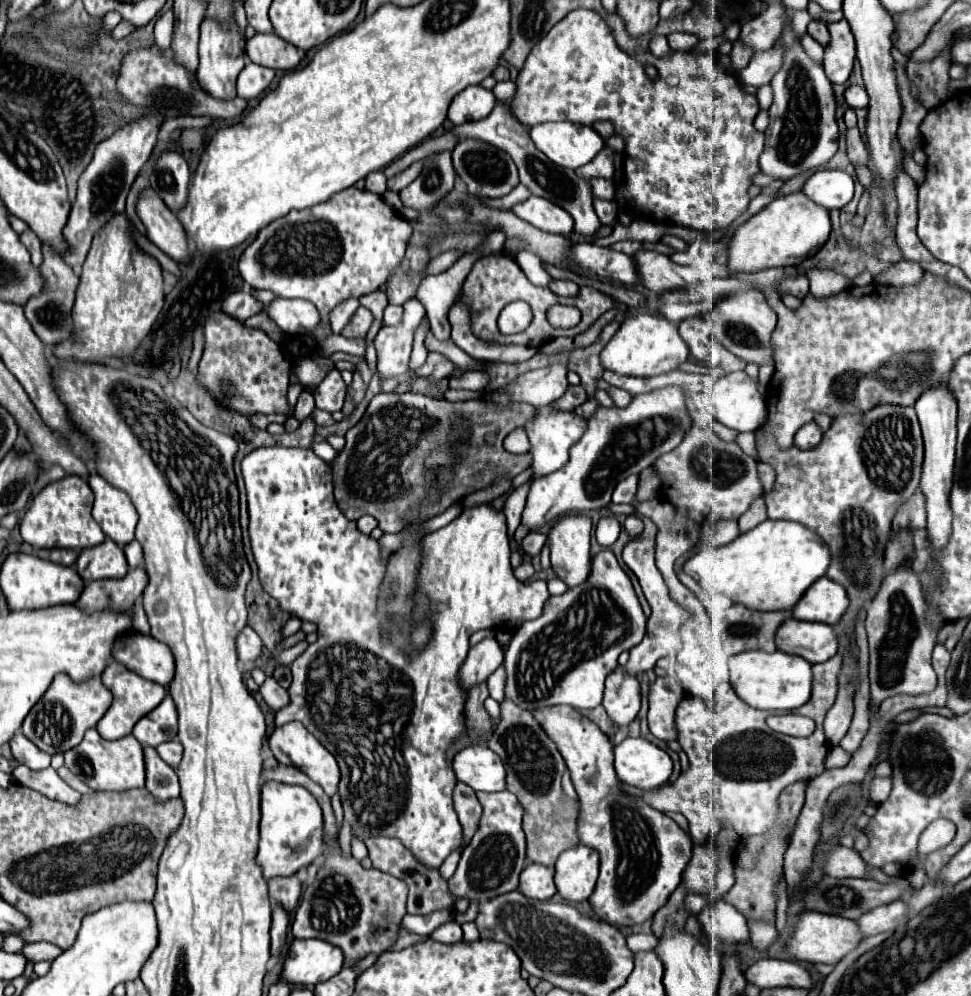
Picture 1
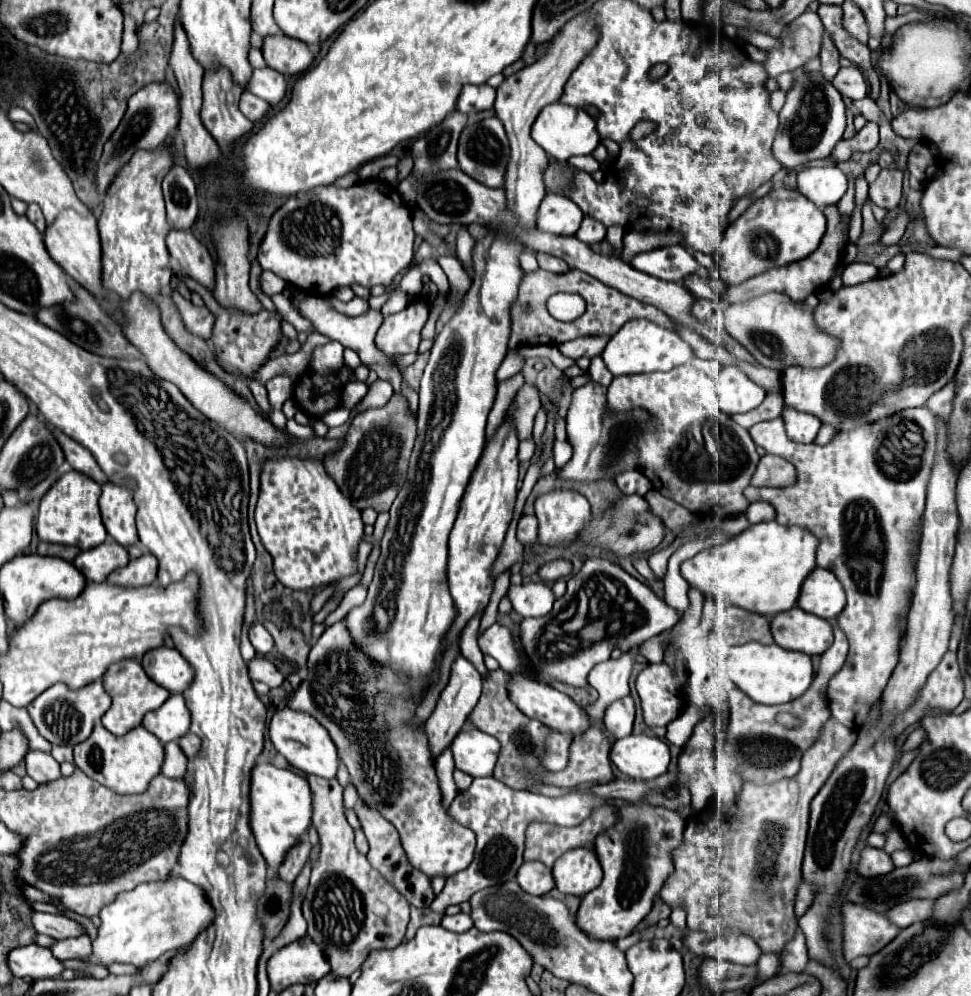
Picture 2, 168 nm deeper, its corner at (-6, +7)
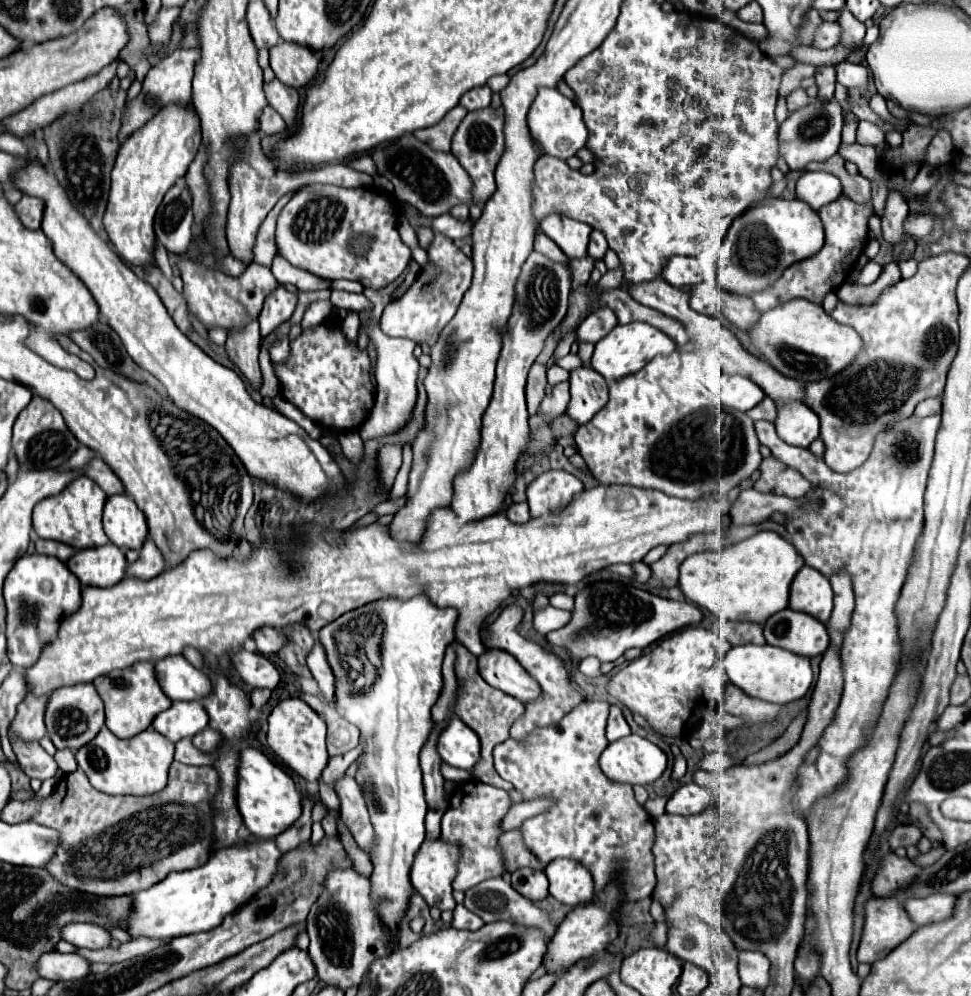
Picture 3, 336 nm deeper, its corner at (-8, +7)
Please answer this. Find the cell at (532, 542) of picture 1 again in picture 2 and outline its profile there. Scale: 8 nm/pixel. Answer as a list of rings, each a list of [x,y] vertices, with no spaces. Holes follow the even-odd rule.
[[[523,515],[519,519],[517,539],[523,545],[535,545],[537,543],[537,517],[535,515]]]

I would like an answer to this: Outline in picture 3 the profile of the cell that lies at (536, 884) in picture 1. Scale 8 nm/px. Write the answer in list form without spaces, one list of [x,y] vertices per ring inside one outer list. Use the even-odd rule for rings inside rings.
[[[529,867],[519,869],[511,875],[511,887],[515,887],[515,891],[523,893],[533,903],[537,903],[549,895],[549,889],[547,889],[549,881],[547,881],[545,873],[529,869]]]

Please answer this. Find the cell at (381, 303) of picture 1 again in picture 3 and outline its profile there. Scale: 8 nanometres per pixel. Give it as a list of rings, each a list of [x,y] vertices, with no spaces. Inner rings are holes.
[[[341,279],[341,281],[333,281],[331,287],[333,289],[345,289],[345,291],[351,291],[351,293],[363,293],[363,285],[359,281],[345,281],[345,279]]]

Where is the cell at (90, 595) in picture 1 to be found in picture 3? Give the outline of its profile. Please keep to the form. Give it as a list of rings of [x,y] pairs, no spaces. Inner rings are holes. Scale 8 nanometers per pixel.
[[[147,539],[139,551],[139,559],[127,567],[127,575],[137,579],[153,579],[163,569],[163,553],[153,543],[153,539]]]

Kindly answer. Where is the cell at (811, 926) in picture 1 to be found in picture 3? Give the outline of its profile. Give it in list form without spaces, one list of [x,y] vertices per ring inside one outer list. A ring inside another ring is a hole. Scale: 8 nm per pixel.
[[[891,897],[869,899],[865,903],[865,927],[857,951],[859,963],[873,963],[883,959],[915,929],[917,925],[909,919],[903,903],[895,903]]]

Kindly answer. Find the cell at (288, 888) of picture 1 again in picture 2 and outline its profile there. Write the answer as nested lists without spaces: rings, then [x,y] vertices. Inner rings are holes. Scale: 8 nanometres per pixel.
[[[301,841],[299,845],[295,845],[289,855],[285,857],[281,869],[279,869],[279,877],[287,883],[293,883],[297,879],[297,875],[303,871],[307,859],[309,859],[309,853],[311,853],[311,843],[309,841]]]

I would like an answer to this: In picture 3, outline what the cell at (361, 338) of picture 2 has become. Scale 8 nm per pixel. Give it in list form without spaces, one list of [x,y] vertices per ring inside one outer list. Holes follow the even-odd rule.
[[[365,321],[369,339],[377,347],[377,365],[375,365],[375,379],[377,379],[377,397],[375,397],[375,409],[367,423],[359,429],[359,435],[363,441],[385,437],[391,433],[401,431],[413,415],[415,403],[417,403],[417,371],[419,363],[413,357],[415,343],[411,339],[393,339],[379,331],[379,321]]]

